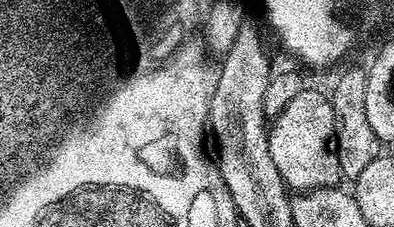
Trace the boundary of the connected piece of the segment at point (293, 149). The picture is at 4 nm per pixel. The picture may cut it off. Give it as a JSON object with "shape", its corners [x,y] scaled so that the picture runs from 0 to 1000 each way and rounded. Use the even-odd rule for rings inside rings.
{"shape":[[[774,392],[716,480],[703,524],[688,529],[680,564],[680,652],[695,727],[706,727],[721,819],[741,850],[779,850],[820,824],[850,824],[865,802],[863,714],[853,670],[853,573],[848,568],[848,480],[840,432],[812,401]]]}

